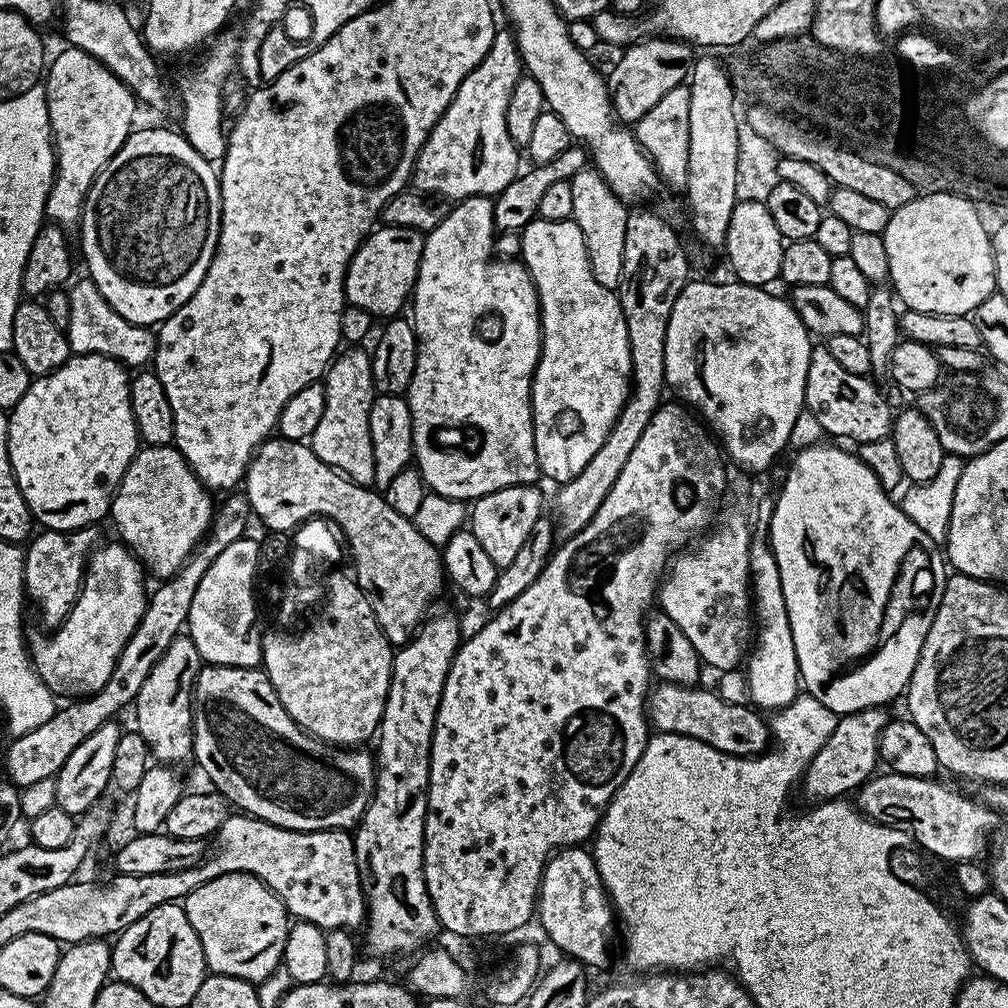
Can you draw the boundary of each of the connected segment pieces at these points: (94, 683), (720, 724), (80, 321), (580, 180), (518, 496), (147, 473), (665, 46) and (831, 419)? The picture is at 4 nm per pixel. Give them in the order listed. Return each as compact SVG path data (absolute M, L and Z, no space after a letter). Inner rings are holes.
M116 544L109 548L100 546L93 551L84 570L80 596L70 614L49 635L52 636L49 640L40 640L36 645L31 645L33 668L43 684L57 697L83 698L102 690L126 642L144 616L149 597L146 588L144 592L145 569L127 547Z
M657 683L648 693L646 711L656 732L689 736L731 756L759 756L770 744L769 721L763 720L755 707L726 702L715 691L707 692L704 686Z
M83 278L76 285L73 283L67 289L69 298L69 320L66 327L66 339L73 353L102 354L111 360L118 360L132 370L140 370L144 364L153 359L156 354L156 338L151 327L142 324L131 324L102 298L98 286L92 279Z
M580 169L571 177L571 194L574 196L573 220L582 230L588 252L588 264L595 280L606 289L612 290L619 285L623 275L623 254L625 222L627 209L623 201L604 181L595 169Z
M515 484L486 494L471 505L470 531L474 534L474 538L478 538L478 542L482 542L482 550L490 554L497 569L510 566L510 562L514 562L518 550L522 550L522 542L526 542L530 530L534 530L534 522L541 519L538 489L536 486Z
M144 446L128 461L128 469L124 471L124 477L112 497L110 520L116 523L116 528L120 531L119 539L143 561L147 571L151 575L153 572L160 576L159 578L167 578L188 561L188 557L195 552L196 545L209 533L214 503L208 496L211 496L209 489L204 487L204 483L198 479L192 467L184 461L184 455L175 446Z
M641 38L635 44L629 44L623 49L620 61L612 68L612 73L607 73L606 83L610 89L610 99L617 121L625 125L635 125L636 121L641 120L669 90L674 90L678 85L685 83L689 79L690 69L694 63L694 51L691 43L677 38Z
M820 346L812 353L812 361L808 367L806 390L804 391L805 409L829 432L832 436L845 436L848 440L856 440L857 445L883 440L892 431L894 411L886 401L880 400L880 392L875 388L873 381L868 376L850 376L838 362L834 362L834 354L830 354L827 347Z

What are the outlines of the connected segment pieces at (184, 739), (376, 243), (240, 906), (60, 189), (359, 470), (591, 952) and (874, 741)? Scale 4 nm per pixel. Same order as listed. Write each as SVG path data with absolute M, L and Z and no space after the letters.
M181 634L176 637L176 641L162 654L162 658L154 666L150 678L142 682L142 690L138 690L134 701L136 708L135 731L142 734L142 738L150 746L150 752L153 757L156 756L161 765L177 766L184 759L192 756L192 714L194 711L194 689L196 686L196 675L199 674L202 667L202 661L198 650L194 646L191 636Z
M380 226L375 229L352 255L348 264L348 273L344 276L344 294L347 303L353 308L366 310L374 318L392 318L400 307L409 303L416 286L416 275L420 269L420 259L424 249L425 233L407 227Z
M249 872L222 874L194 890L182 901L186 918L202 942L209 973L259 982L281 967L290 927L284 903Z
M81 48L65 49L53 60L51 57L46 68L48 122L54 141L54 179L48 191L46 216L61 226L79 221L94 178L133 132L132 119L138 109L132 91L105 64Z
M348 346L328 365L324 384L324 409L322 422L310 438L310 446L322 462L356 484L371 485L374 481L374 450L370 438L370 410L376 383L372 377L372 358L360 346Z
M587 847L561 848L560 851L552 853L540 879L540 895L536 898L534 916L537 921L540 919L540 928L548 935L549 942L554 947L561 948L565 957L578 960L589 969L607 966L612 935L615 932L617 935L618 924L614 919L612 901L608 899L608 893L604 891L604 883L598 874L596 859Z
M883 707L867 708L861 712L841 715L834 726L834 734L826 738L826 746L814 754L802 777L802 789L808 802L839 800L855 793L860 785L872 779L880 759L880 731L888 725L889 713Z

